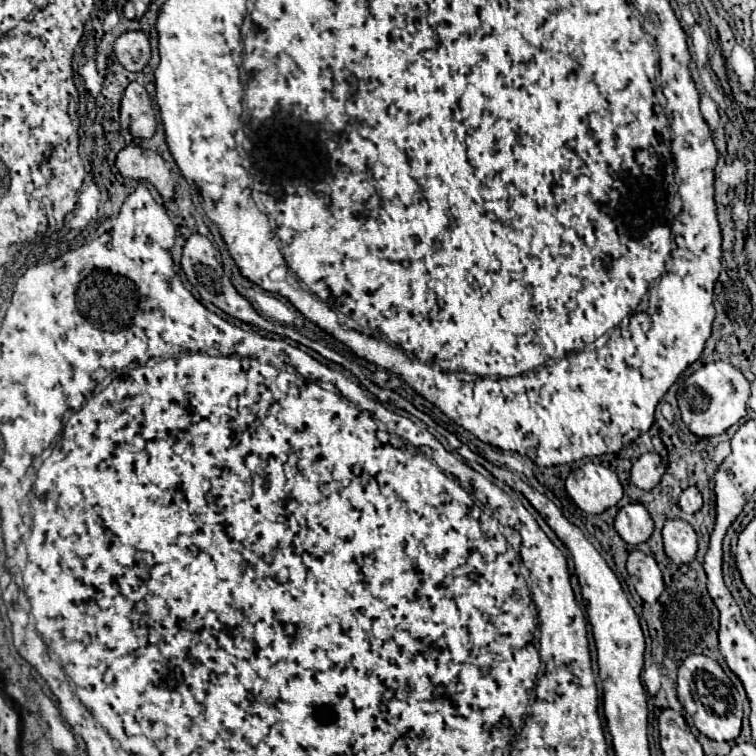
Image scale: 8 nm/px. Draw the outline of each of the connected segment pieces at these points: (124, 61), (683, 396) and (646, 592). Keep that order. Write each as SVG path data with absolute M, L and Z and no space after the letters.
M127 31L115 39L115 55L127 71L143 71L151 59L149 39L143 31Z
M715 361L703 365L699 371L683 379L677 393L681 419L689 427L689 431L697 437L721 435L731 425L737 425L745 417L747 399L749 399L749 381L729 361Z
M635 549L629 553L627 571L629 571L629 577L635 585L637 595L645 603L655 603L665 589L663 575L661 575L661 569L655 563L655 559L651 555L645 555Z

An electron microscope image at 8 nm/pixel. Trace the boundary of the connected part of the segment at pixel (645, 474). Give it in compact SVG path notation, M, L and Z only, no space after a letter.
M659 453L641 455L631 467L631 481L639 489L653 489L659 485L661 477L667 473L669 461Z

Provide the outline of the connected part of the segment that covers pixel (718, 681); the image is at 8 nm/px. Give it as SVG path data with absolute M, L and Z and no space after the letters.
M689 655L681 667L677 677L677 695L687 713L693 717L695 727L707 735L709 739L715 739L719 743L723 741L735 741L741 733L741 721L743 721L743 703L741 697L731 683L731 679L725 675L721 665L705 655Z

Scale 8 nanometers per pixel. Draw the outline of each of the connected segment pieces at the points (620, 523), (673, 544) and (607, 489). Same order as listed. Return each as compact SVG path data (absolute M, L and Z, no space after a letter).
M629 503L619 509L615 517L615 529L629 545L645 543L653 533L653 519L641 503Z
M669 519L663 527L665 553L675 563L691 563L697 553L697 533L683 519Z
M585 463L575 469L565 481L567 493L585 513L599 515L605 509L619 503L623 497L623 485L615 471L603 465Z

